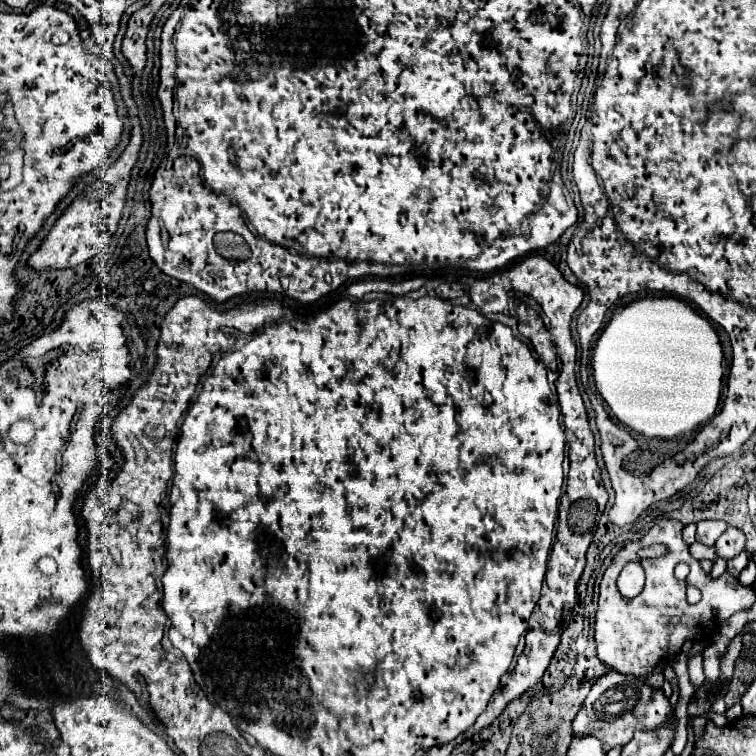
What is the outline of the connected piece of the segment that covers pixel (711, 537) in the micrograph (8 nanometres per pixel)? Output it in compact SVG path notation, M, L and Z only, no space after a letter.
M700 521L696 531L696 541L704 545L714 545L716 539L726 531L728 523L724 521Z

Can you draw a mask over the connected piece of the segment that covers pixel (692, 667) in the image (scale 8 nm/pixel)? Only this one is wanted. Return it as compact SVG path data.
M698 653L696 657L692 657L688 661L688 675L690 675L690 683L694 689L698 689L704 683L704 671L702 671L702 653Z

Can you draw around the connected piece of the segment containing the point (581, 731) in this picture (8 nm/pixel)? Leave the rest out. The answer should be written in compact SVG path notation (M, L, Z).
M608 671L596 679L588 697L580 705L580 711L572 721L572 733L574 737L592 735L604 743L604 751L610 751L616 745L626 745L634 731L654 731L664 727L670 723L672 715L672 705L660 689L640 683L640 679L632 679L632 675Z

